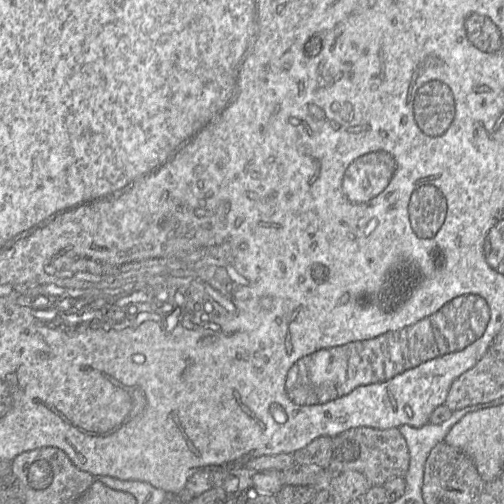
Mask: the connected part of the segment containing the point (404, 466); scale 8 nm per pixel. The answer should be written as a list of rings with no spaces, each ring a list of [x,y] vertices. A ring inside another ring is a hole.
[[[371,427],[351,428],[333,438],[333,453],[329,474],[358,471],[374,486],[383,484],[393,477],[405,477],[410,462],[407,442],[398,428],[376,429]]]

